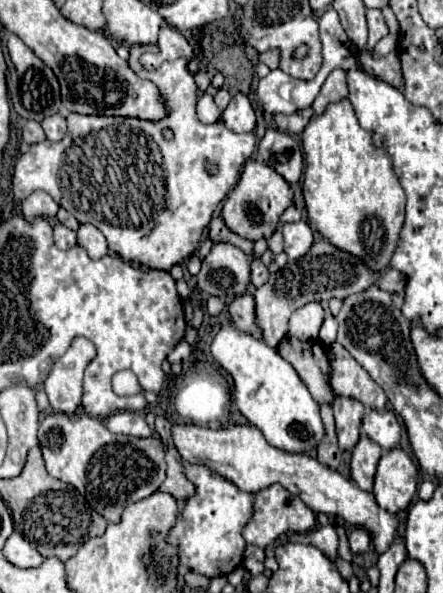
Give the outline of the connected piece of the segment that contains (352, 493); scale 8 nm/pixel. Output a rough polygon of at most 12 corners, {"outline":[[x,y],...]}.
{"outline":[[173,424],[183,462],[239,490],[281,484],[313,512],[365,528],[377,552],[397,518],[307,454],[251,424]]}

